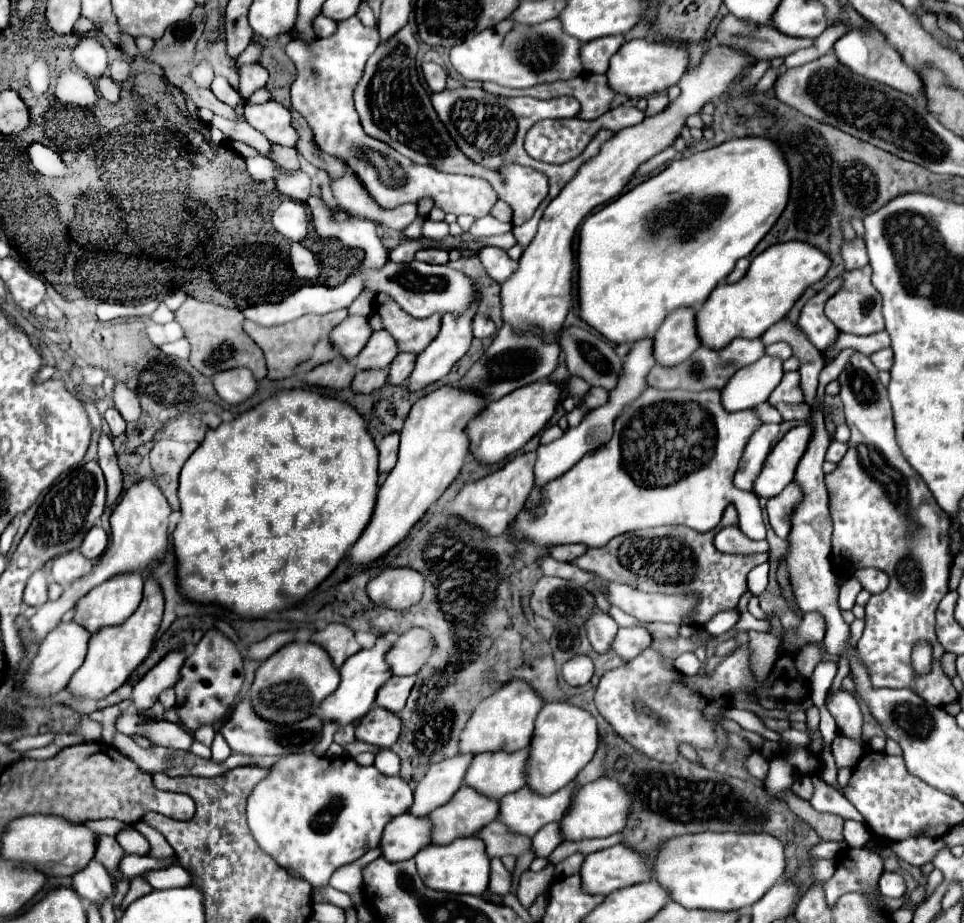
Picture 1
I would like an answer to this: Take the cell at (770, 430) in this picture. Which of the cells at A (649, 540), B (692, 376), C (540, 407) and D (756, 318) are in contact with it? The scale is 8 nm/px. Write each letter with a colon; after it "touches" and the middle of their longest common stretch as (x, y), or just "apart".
A: apart
B: apart
C: apart
D: apart

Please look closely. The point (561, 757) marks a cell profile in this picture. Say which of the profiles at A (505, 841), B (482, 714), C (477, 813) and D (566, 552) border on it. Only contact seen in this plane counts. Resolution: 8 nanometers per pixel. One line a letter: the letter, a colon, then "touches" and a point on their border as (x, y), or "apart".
A: apart
B: touches (534, 723)
C: apart
D: apart

